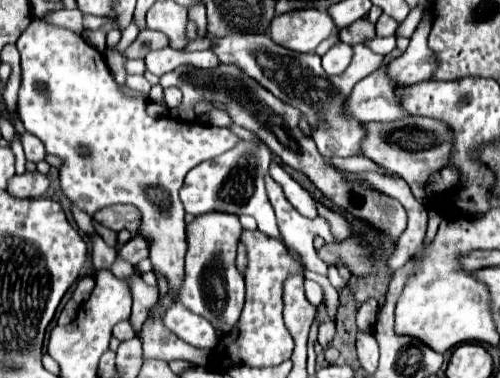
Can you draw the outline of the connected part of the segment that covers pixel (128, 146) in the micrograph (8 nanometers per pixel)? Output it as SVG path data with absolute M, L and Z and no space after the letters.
M33 21L33 29L25 29L19 37L17 49L21 53L23 67L23 85L19 93L19 115L29 133L39 137L47 153L59 155L65 159L65 165L59 171L61 189L65 197L77 203L79 209L93 215L113 203L131 203L141 209L143 223L139 233L151 241L151 263L153 269L161 271L169 279L169 287L177 289L183 281L183 259L187 251L185 241L185 211L179 201L179 189L189 169L201 161L215 159L231 145L239 141L235 133L225 127L213 127L199 121L181 121L169 117L149 117L145 113L143 97L125 97L115 83L105 57L87 45L81 35L53 27L43 21Z

